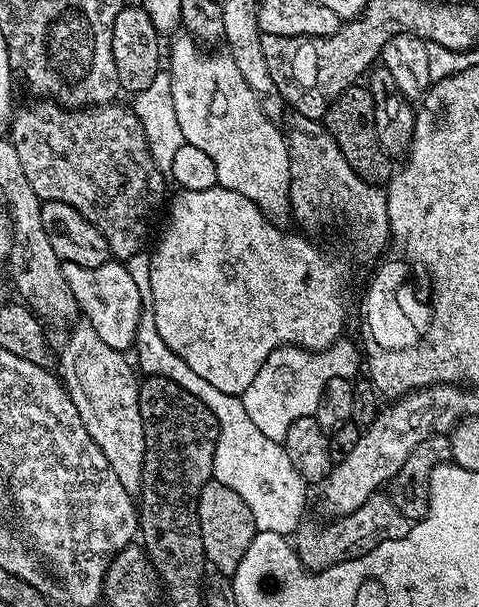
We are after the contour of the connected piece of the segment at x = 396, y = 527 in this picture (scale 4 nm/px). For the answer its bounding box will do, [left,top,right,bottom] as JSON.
[295,493,411,571]

